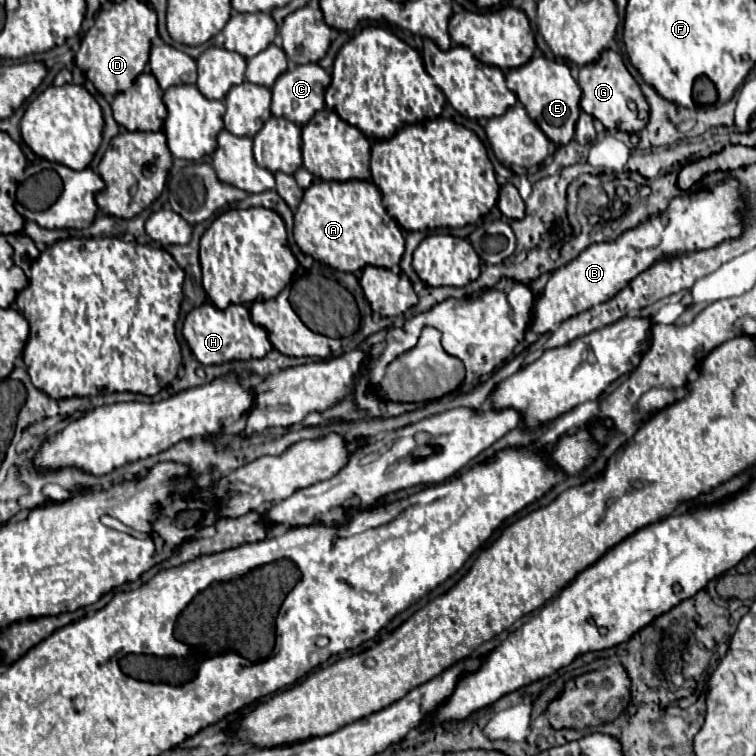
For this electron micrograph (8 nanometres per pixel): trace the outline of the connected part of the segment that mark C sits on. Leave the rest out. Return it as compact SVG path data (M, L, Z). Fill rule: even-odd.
M318 63L296 65L294 69L282 73L270 89L272 91L272 115L284 117L298 125L306 125L316 111L324 109L324 91L328 85L330 85L330 75Z

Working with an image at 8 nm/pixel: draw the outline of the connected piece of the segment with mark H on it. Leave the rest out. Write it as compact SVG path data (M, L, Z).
M204 303L188 313L182 333L184 333L192 353L196 355L196 359L202 365L220 365L220 363L228 363L228 361L262 359L268 351L272 351L266 329L252 323L250 311L244 305L230 305L226 309L218 309L212 303Z

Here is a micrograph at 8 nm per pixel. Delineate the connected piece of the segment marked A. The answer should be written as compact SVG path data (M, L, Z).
M314 181L294 213L294 241L316 261L346 273L358 273L366 265L394 267L404 255L404 235L386 213L380 189L370 181Z

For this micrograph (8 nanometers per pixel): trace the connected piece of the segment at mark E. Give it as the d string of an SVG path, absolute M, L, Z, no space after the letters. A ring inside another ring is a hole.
M544 57L532 59L522 67L510 69L506 73L506 83L508 83L508 89L516 93L518 101L528 109L528 115L532 117L532 121L540 125L540 129L546 133L546 137L552 143L564 145L574 137L574 125L580 115L580 93L582 91L576 79L570 75L570 69L566 63L554 61L554 71L552 71L548 59Z

